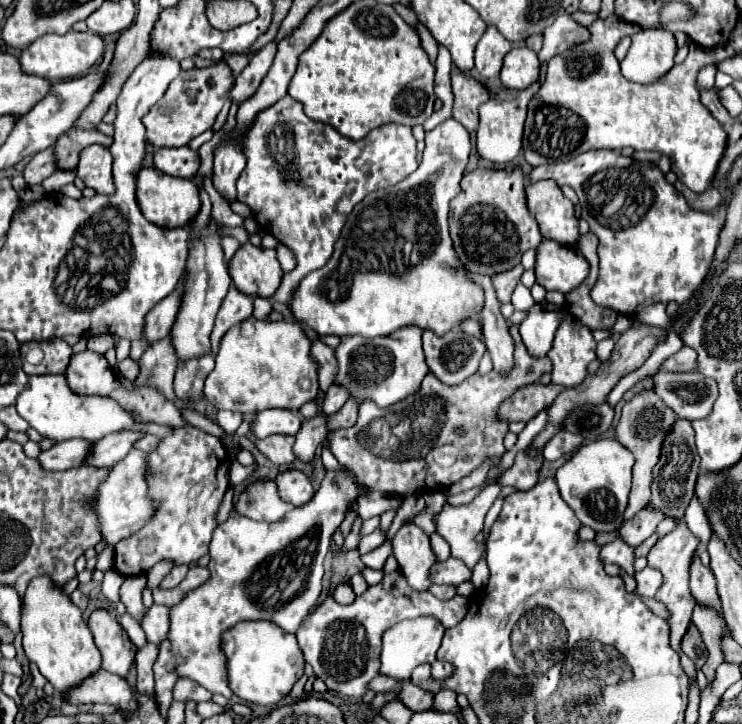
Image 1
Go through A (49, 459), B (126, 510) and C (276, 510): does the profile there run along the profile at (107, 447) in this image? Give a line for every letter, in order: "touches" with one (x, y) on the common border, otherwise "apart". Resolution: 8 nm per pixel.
A: touches (86, 455)
B: touches (122, 459)
C: apart

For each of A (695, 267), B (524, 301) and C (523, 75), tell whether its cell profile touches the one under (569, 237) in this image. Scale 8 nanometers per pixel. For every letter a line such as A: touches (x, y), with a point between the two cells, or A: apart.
A: touches (546, 179)
B: apart
C: apart

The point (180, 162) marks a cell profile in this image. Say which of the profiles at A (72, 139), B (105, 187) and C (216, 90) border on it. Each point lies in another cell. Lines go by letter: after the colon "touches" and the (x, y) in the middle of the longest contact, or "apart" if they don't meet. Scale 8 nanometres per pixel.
A: apart
B: apart
C: touches (172, 146)

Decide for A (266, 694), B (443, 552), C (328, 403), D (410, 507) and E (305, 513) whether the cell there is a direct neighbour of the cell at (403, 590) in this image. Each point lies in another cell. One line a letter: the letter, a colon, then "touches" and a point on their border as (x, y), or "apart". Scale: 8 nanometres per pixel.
A: touches (299, 647)
B: apart
C: apart
D: apart
E: touches (309, 614)

